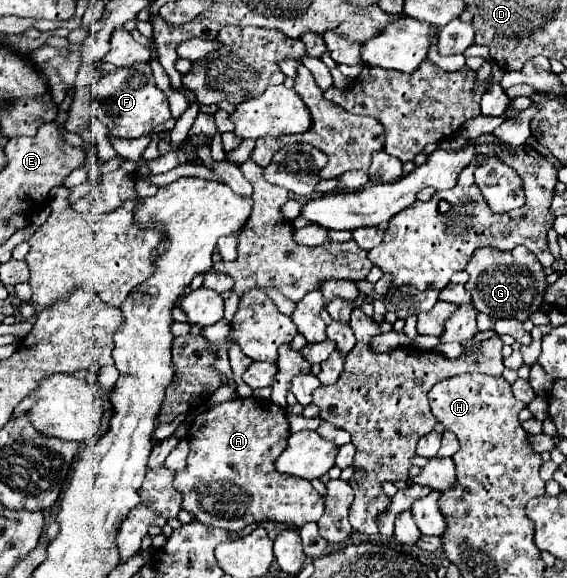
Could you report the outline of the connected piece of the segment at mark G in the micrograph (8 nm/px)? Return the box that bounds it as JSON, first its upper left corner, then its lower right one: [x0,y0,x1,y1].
[465,246,547,322]

